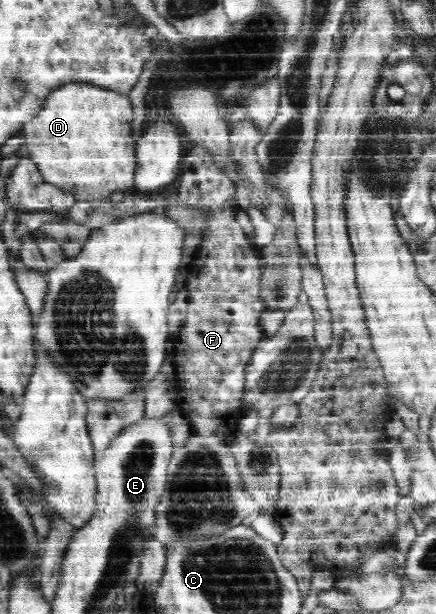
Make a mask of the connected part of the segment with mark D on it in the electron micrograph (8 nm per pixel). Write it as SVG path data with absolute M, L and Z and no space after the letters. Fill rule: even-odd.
M66 84L55 89L41 106L36 117L22 130L30 158L46 182L71 193L77 201L104 200L115 191L124 192L134 186L135 139L131 137L133 107L128 95L107 91L91 84Z

